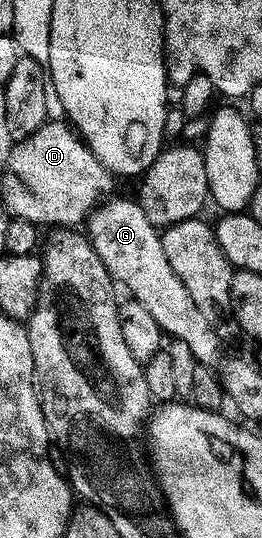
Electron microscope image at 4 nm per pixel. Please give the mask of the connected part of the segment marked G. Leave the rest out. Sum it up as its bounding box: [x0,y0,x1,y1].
[88,196,224,367]

